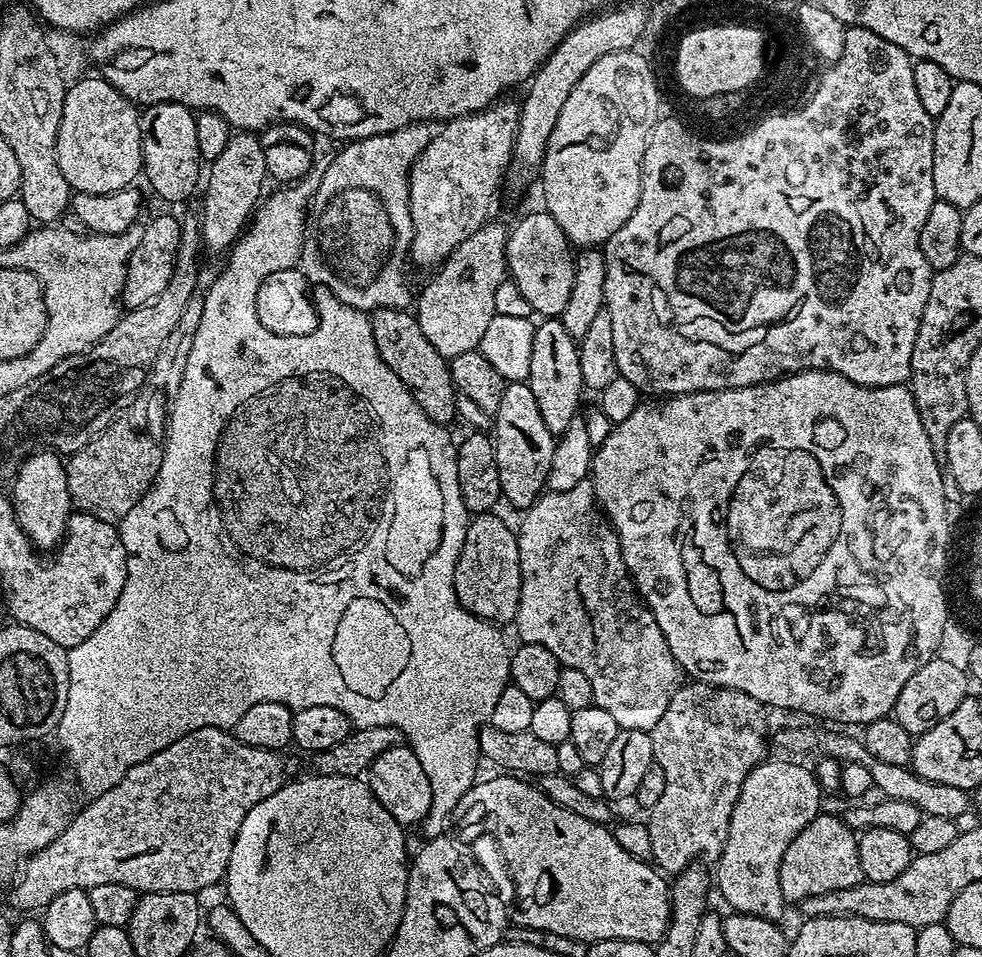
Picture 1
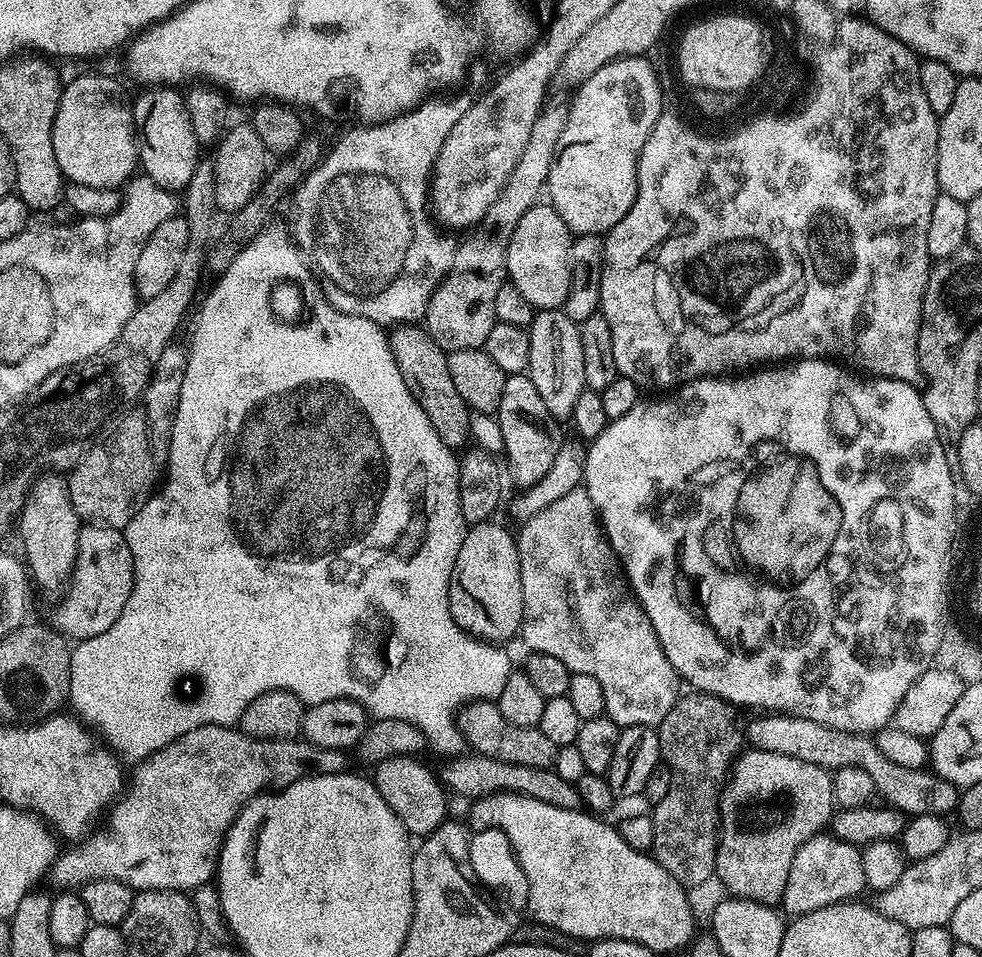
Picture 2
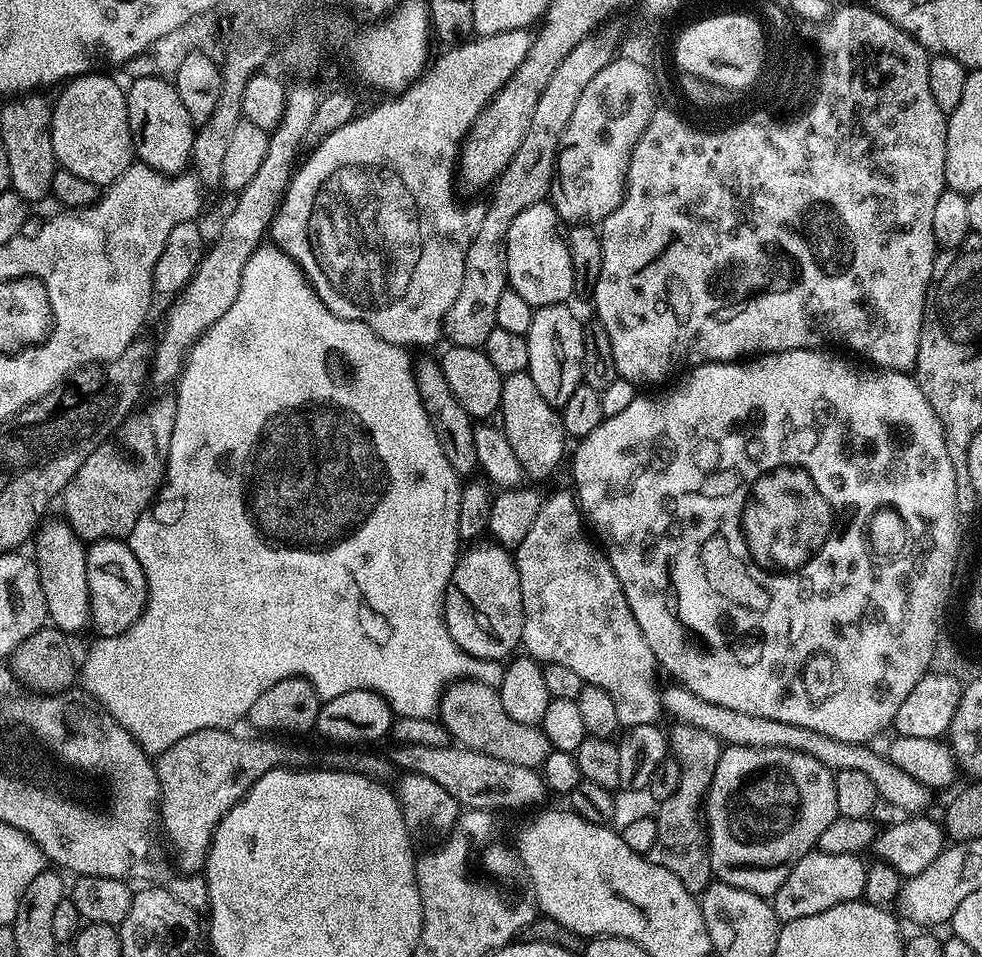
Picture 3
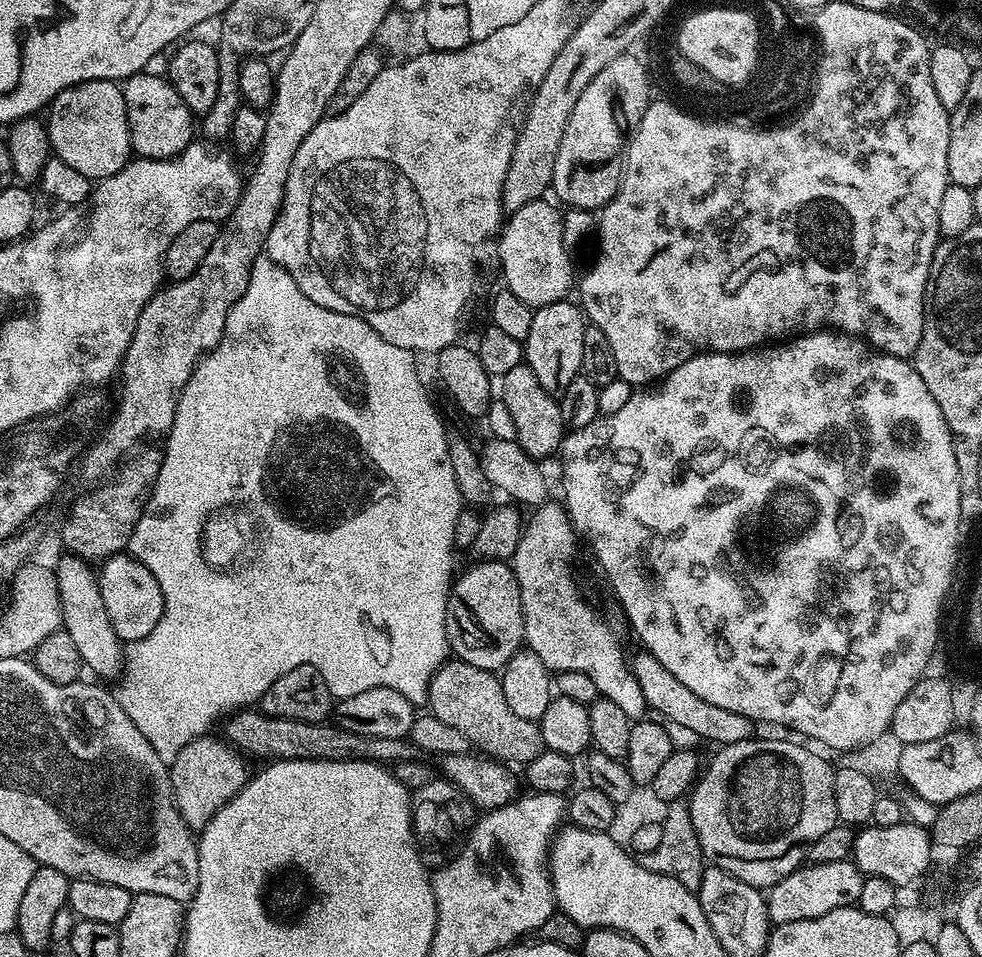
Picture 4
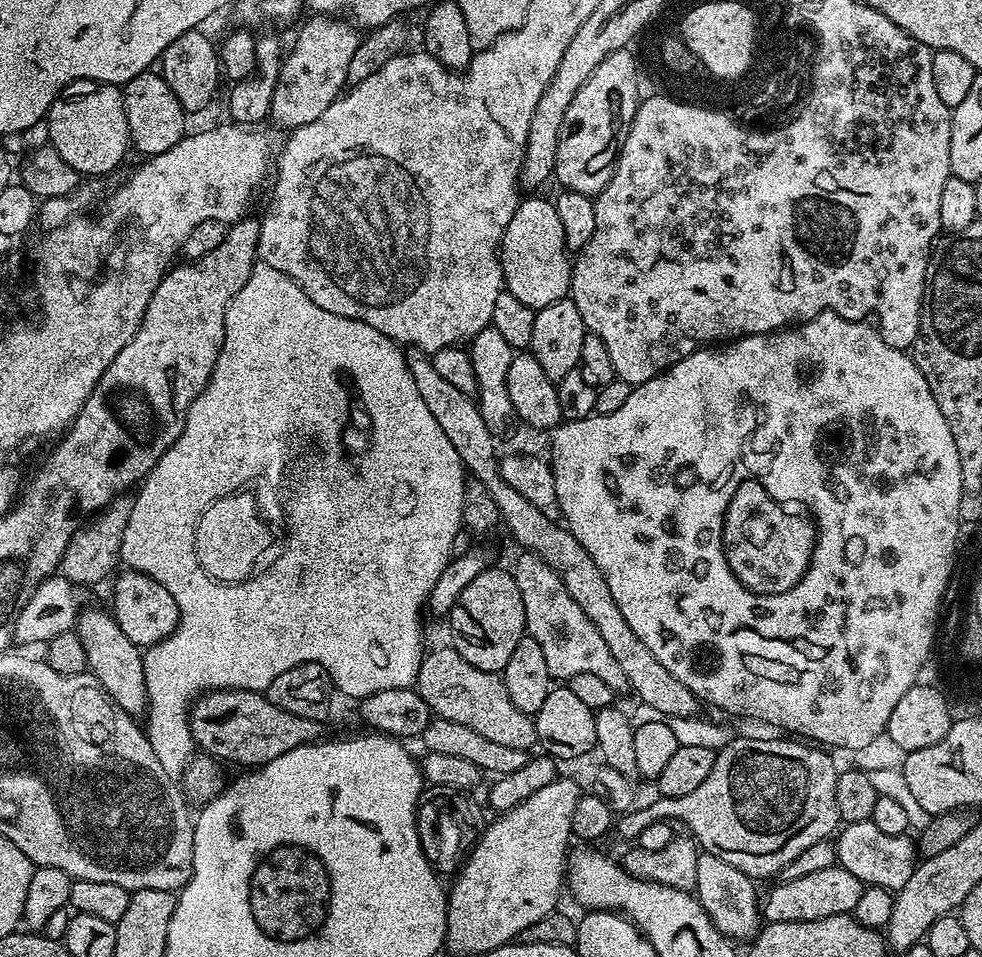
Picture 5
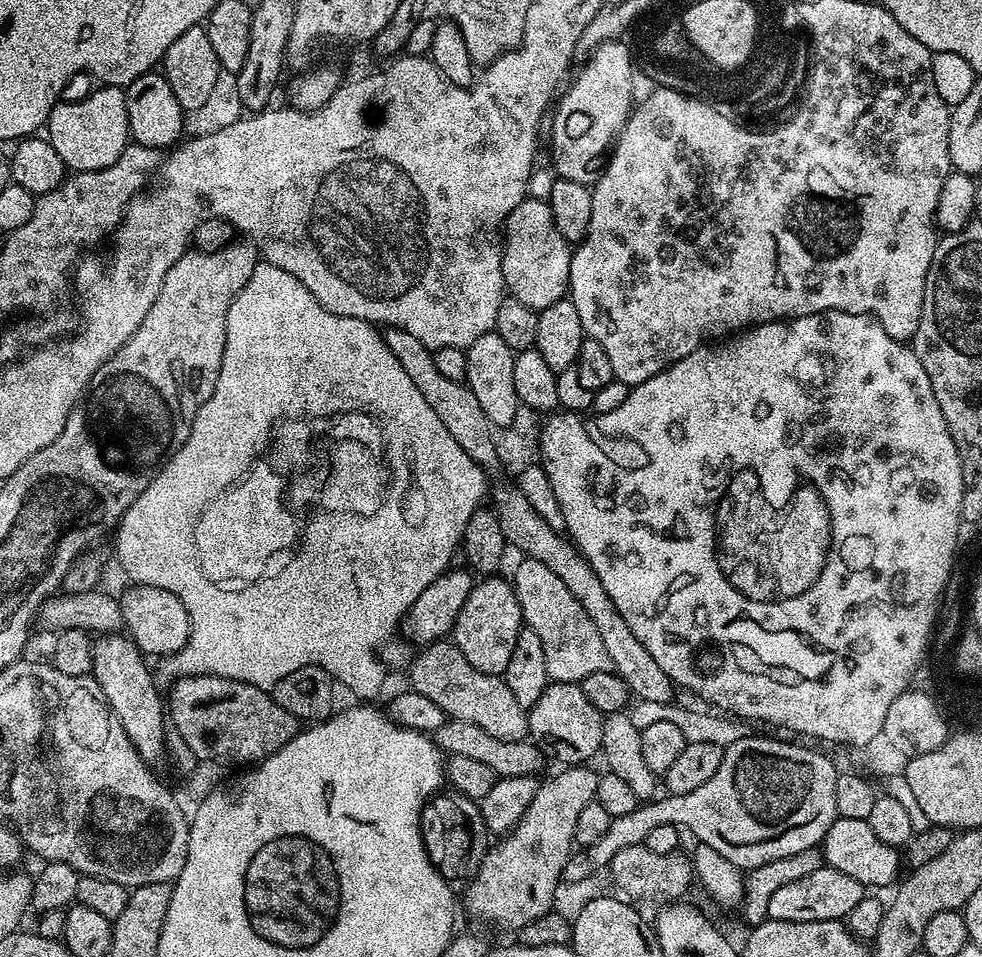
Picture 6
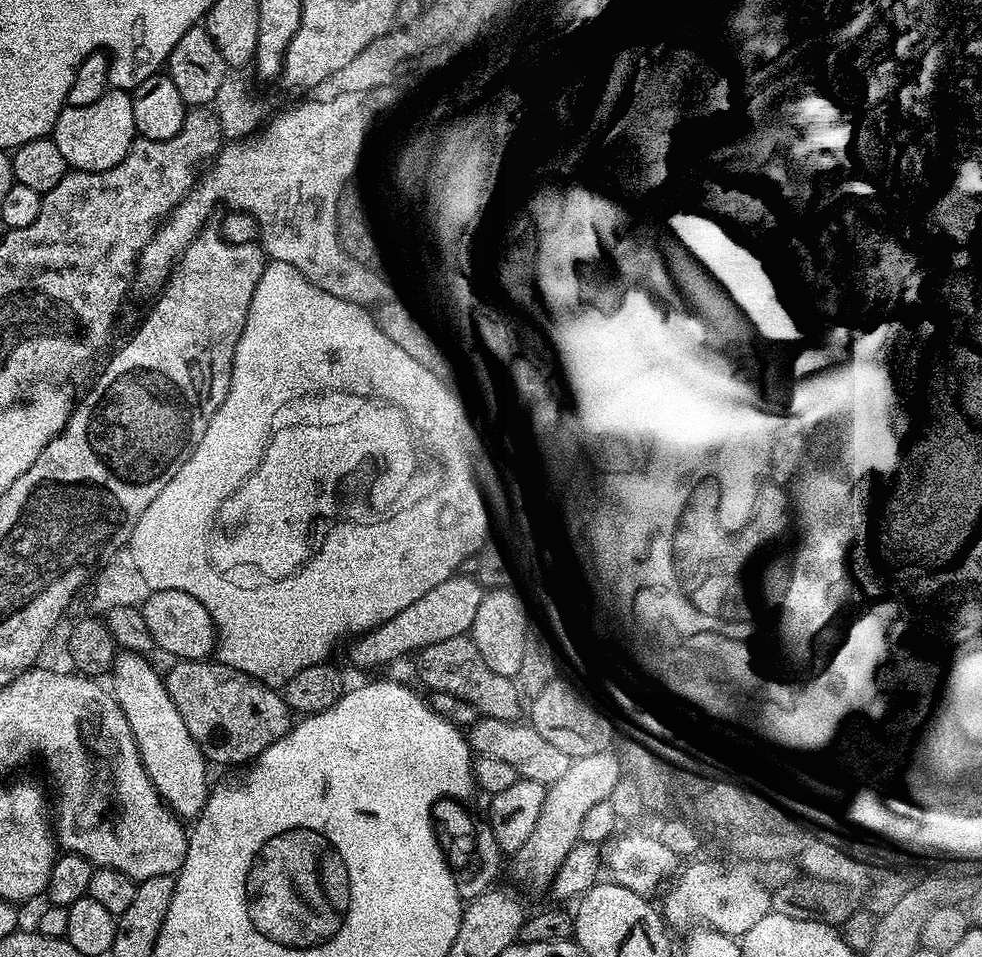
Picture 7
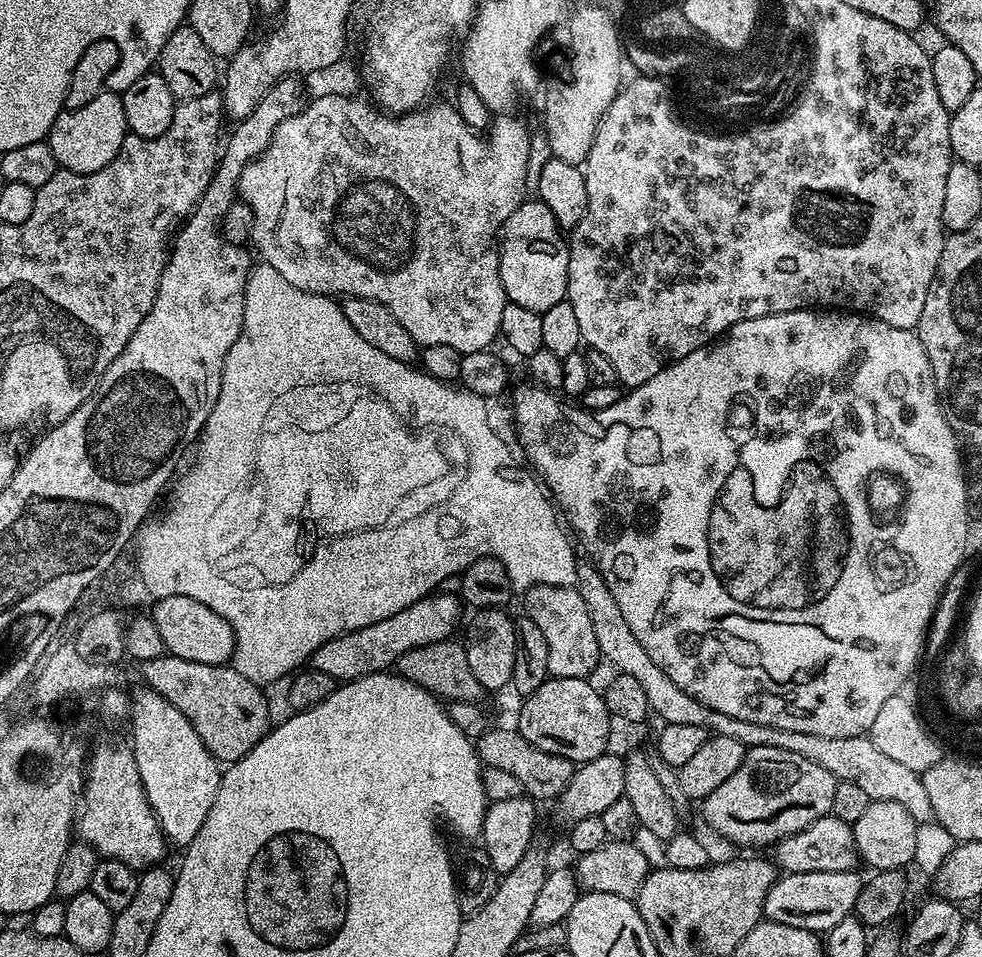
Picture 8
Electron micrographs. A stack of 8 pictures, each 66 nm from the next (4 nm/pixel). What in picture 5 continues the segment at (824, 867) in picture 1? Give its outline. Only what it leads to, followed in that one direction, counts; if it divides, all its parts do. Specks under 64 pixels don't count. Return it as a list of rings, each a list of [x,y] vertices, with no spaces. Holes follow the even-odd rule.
[[[827,868],[818,870],[815,874],[805,874],[802,878],[785,880],[777,883],[773,890],[762,904],[762,916],[769,924],[774,922],[810,922],[821,920],[831,916],[846,916],[855,913],[858,906],[858,898],[862,898],[866,885],[850,870],[841,868]]]

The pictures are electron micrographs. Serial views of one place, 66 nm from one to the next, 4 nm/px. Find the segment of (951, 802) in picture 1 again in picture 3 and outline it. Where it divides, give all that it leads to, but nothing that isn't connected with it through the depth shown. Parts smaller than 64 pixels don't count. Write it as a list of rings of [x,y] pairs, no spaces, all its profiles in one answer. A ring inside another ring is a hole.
[[[675,682],[661,687],[660,707],[665,713],[673,716],[673,721],[706,730],[715,740],[724,746],[778,746],[786,750],[798,750],[802,754],[810,754],[810,758],[818,758],[827,768],[836,772],[842,770],[862,770],[874,782],[874,790],[882,800],[890,802],[890,806],[899,808],[904,814],[924,814],[932,804],[933,789],[927,788],[918,778],[910,778],[906,770],[894,766],[887,755],[878,753],[868,744],[851,744],[838,742],[838,738],[830,738],[826,734],[818,734],[818,730],[806,730],[806,726],[790,726],[790,722],[774,722],[774,718],[758,718],[758,714],[742,714],[742,710],[729,710],[727,706],[718,706],[714,702],[706,702],[706,698],[698,698],[689,688]]]

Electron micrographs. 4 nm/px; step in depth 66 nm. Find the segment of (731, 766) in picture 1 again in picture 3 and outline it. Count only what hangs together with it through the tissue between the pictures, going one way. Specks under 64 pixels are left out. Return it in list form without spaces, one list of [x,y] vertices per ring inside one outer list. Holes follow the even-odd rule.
[[[679,723],[674,728],[670,732],[670,756],[680,767],[678,790],[674,790],[670,798],[659,801],[657,808],[660,809],[655,809],[658,838],[654,838],[654,846],[646,856],[652,863],[670,870],[670,874],[674,874],[674,878],[678,878],[686,890],[701,894],[714,880],[712,864],[708,861],[708,838],[702,819],[702,805],[714,778],[722,745],[701,728]]]

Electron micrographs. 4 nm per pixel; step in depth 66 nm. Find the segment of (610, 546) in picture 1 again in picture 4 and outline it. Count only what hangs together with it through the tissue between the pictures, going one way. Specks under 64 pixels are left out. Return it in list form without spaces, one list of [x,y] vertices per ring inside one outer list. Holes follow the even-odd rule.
[[[545,502],[541,506],[537,507],[532,517],[527,517],[526,523],[524,524],[524,536],[518,542],[518,550],[514,550],[512,559],[510,561],[512,565],[512,573],[514,578],[518,578],[518,590],[520,591],[520,597],[522,598],[522,614],[524,615],[524,638],[527,644],[527,647],[532,648],[538,658],[542,658],[542,662],[546,662],[548,671],[553,674],[559,674],[562,672],[581,672],[582,674],[590,674],[590,678],[594,678],[594,684],[598,686],[600,691],[600,696],[605,700],[614,702],[623,712],[626,713],[630,718],[640,718],[645,715],[646,705],[644,698],[642,696],[642,686],[638,686],[638,678],[634,678],[632,669],[630,667],[629,661],[626,659],[626,652],[624,656],[624,648],[622,645],[616,641],[616,636],[612,633],[612,628],[591,608],[590,605],[584,601],[584,596],[580,593],[580,588],[576,585],[576,580],[572,577],[572,551],[576,548],[576,540],[578,541],[578,533],[575,528],[572,527],[572,520],[568,516],[568,509],[564,507],[563,503],[556,502]]]

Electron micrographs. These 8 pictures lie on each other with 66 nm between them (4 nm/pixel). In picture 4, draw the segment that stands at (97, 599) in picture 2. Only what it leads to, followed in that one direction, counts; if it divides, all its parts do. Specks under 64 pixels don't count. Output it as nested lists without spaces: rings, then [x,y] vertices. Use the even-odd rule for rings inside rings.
[[[111,556],[99,565],[98,579],[106,614],[110,614],[110,622],[121,641],[131,642],[146,638],[146,634],[150,634],[150,630],[158,626],[164,613],[162,586],[158,586],[158,578],[154,578],[154,574],[150,574],[150,570],[146,570],[146,566],[142,566],[142,562],[138,562],[135,556]]]

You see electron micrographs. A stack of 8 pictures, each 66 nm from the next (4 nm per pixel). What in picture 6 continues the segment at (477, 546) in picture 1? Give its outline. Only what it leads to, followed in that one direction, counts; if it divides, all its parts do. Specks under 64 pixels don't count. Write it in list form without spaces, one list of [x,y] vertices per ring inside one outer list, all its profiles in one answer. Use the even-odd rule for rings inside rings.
[[[492,574],[481,582],[473,583],[470,598],[466,598],[466,606],[462,606],[462,614],[458,614],[456,624],[450,633],[458,650],[478,670],[491,676],[501,675],[506,670],[506,662],[510,662],[510,654],[514,654],[514,642],[520,629],[525,627],[524,615],[516,597],[516,589],[511,579],[503,575]]]

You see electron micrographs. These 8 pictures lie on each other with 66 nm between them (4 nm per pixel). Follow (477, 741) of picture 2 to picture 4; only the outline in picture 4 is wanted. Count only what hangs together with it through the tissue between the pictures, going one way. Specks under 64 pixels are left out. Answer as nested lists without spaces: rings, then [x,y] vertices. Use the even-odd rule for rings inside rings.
[[[449,658],[430,678],[426,704],[432,707],[429,708],[431,715],[442,718],[446,726],[454,726],[454,730],[466,734],[475,749],[501,762],[525,766],[545,751],[539,723],[510,710],[496,672],[470,666],[465,660]]]

